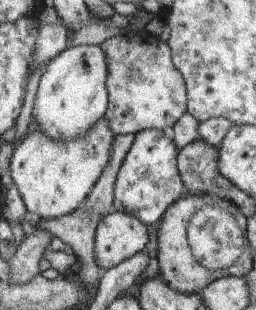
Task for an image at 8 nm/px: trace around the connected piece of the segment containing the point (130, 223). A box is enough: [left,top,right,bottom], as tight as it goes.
[95,211,149,270]

